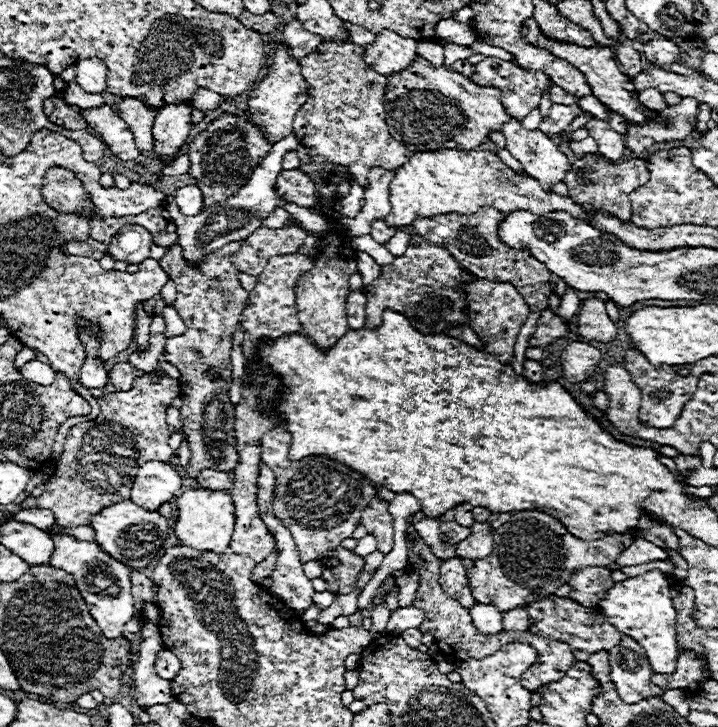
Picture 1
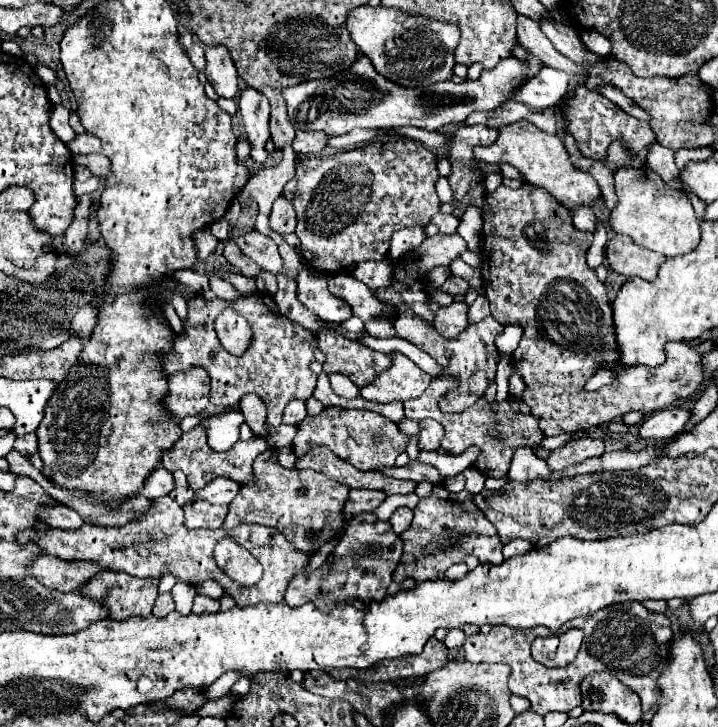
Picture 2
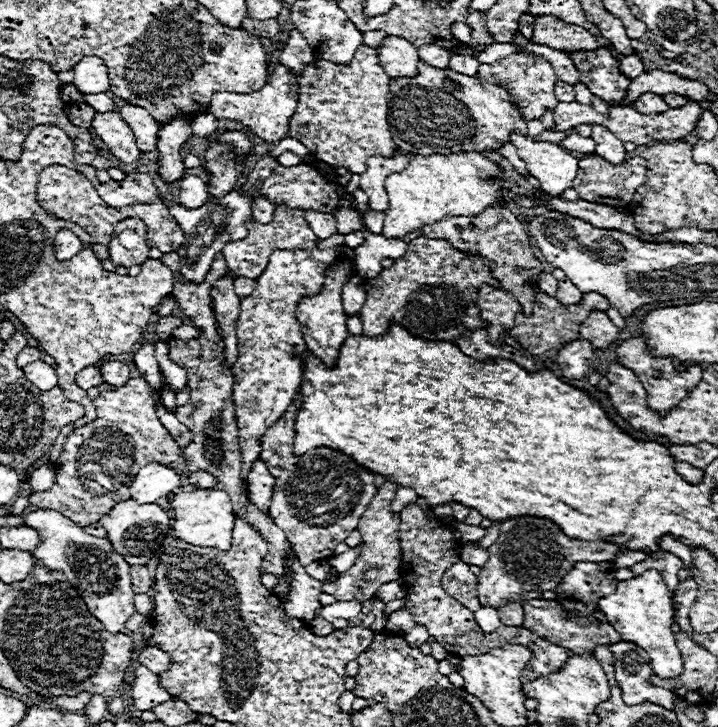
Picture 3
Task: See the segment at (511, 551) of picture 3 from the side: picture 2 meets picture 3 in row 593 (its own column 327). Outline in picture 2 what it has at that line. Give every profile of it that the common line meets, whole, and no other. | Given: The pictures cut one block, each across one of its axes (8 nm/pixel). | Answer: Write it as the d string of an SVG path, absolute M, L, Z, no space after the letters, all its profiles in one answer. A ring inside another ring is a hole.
M268 448L254 460L254 482L242 486L238 496L228 506L228 530L238 524L264 524L280 530L296 550L314 556L326 542L338 538L348 520L344 518L344 502L348 500L344 484L326 478L320 472L284 468L278 462L278 452ZM304 488L304 492L300 492Z

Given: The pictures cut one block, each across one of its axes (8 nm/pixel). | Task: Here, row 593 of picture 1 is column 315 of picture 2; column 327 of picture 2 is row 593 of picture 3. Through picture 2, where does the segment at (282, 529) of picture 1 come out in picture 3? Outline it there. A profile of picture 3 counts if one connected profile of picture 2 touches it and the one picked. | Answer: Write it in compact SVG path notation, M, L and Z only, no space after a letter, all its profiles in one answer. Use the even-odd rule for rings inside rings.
M290 556L286 560L286 568L290 570L290 592L280 596L282 608L288 616L310 622L314 614L322 608L322 604L318 602L320 582L306 574L304 566L300 566L296 556Z

